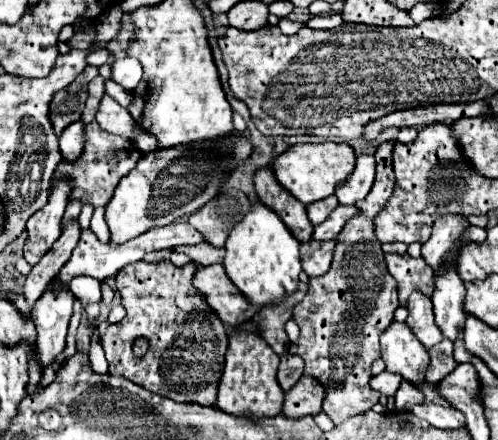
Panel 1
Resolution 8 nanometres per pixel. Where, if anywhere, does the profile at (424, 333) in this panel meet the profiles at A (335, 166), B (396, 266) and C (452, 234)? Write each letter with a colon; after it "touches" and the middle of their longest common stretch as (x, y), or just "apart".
A: apart
B: touches (419, 292)
C: apart

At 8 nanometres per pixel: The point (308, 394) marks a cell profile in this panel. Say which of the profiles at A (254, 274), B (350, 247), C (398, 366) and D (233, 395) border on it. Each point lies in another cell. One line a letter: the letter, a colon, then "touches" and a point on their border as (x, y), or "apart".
A: apart
B: touches (320, 385)
C: apart
D: touches (283, 402)

